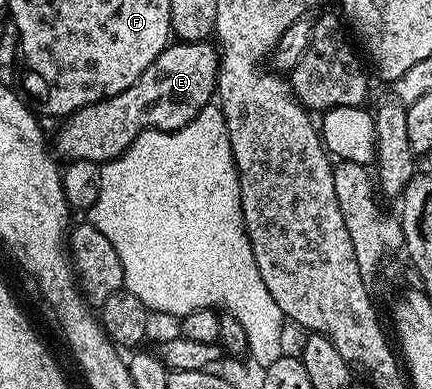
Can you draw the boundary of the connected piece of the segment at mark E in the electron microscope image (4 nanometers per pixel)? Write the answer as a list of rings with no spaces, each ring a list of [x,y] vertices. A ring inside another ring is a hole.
[[[207,42],[170,43],[128,90],[64,117],[65,125],[57,136],[58,150],[73,162],[108,162],[121,155],[143,131],[174,132],[187,126],[215,96],[219,52],[210,46]]]

